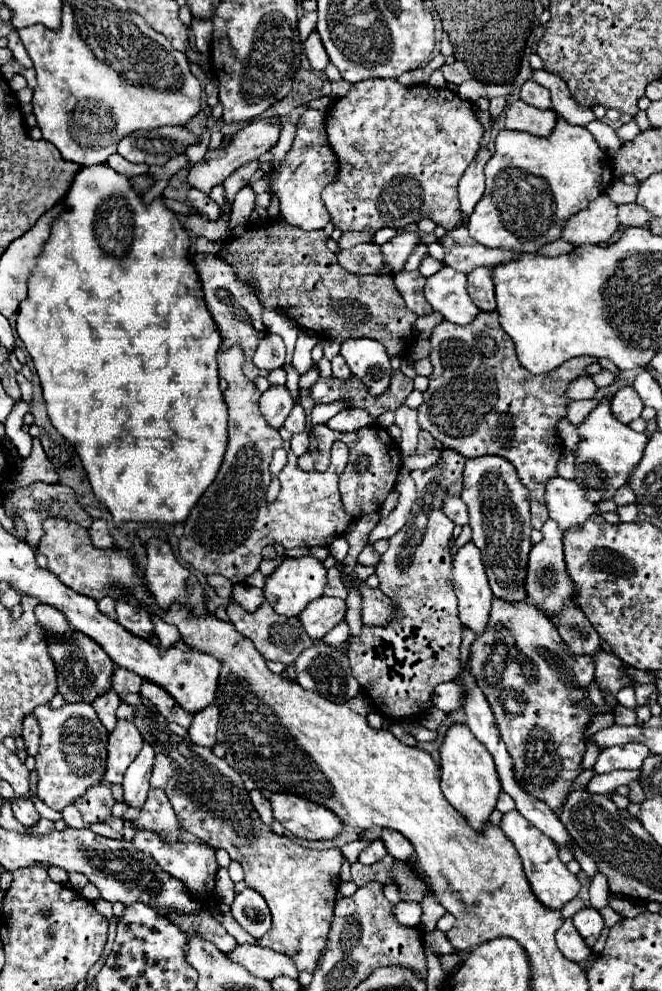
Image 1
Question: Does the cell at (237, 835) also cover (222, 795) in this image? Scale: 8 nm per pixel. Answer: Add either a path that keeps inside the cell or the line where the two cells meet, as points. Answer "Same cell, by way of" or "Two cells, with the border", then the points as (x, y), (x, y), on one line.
Same cell, by way of (232, 815)

